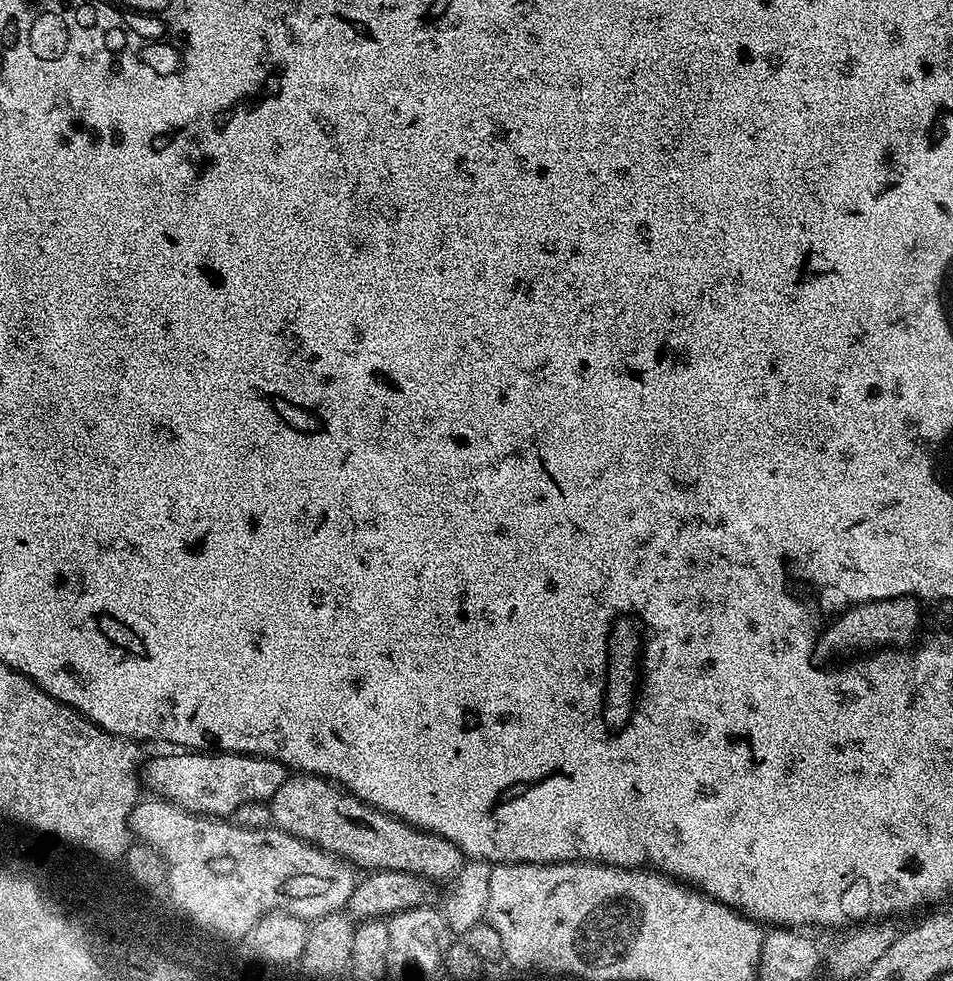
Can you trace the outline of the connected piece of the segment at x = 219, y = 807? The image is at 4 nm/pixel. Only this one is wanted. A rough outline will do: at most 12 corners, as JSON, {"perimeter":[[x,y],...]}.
{"perimeter":[[176,750],[142,768],[153,793],[228,818],[271,801],[289,769],[269,756]]}

